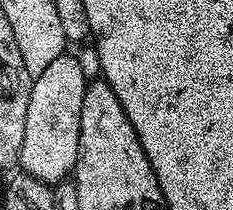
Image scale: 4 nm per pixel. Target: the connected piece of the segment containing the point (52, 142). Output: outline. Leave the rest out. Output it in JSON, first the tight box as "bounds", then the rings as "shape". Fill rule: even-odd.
{"bounds":[18,52,87,186],"shape":[[[70,52],[54,58],[42,74],[33,79],[26,112],[25,137],[18,158],[19,167],[22,166],[21,171],[25,175],[54,186],[73,173],[80,152],[82,99],[87,85],[82,66]]]}

